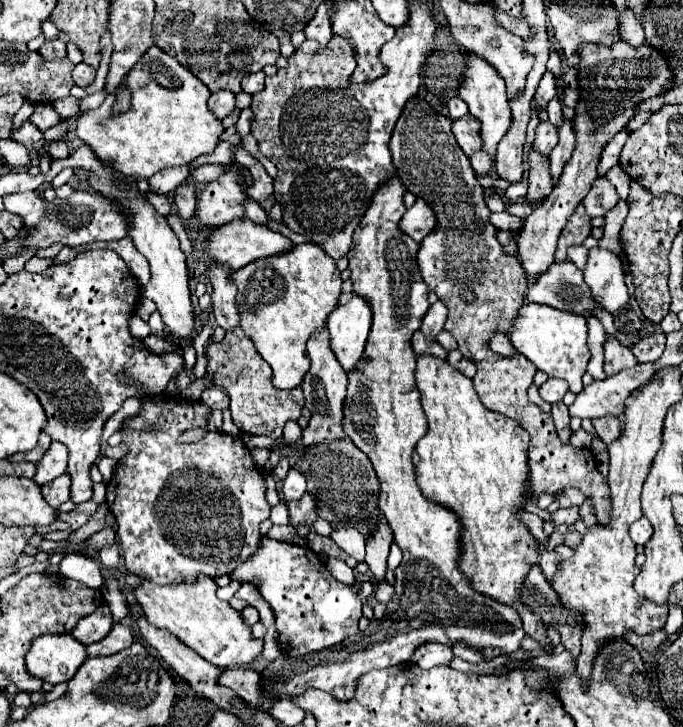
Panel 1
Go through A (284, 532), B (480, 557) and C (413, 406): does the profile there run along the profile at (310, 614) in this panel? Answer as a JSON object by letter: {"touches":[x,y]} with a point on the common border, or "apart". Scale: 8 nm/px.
{"A":{"touches":[286,541]},"B":"apart","C":{"touches":[320,649]}}

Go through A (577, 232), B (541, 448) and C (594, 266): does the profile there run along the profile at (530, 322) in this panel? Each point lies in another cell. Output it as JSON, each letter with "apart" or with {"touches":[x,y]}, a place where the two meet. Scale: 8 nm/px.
{"A":"apart","B":{"touches":[514,316]},"C":"apart"}

